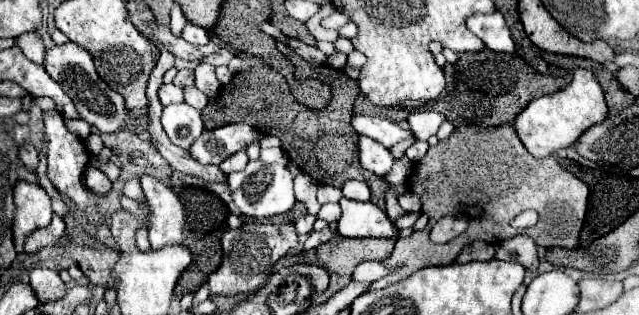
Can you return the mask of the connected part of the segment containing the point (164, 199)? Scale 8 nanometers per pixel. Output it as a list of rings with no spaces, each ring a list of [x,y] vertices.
[[[151,176],[141,178],[141,188],[151,208],[151,224],[149,224],[151,248],[159,250],[165,246],[183,246],[185,210],[177,194],[169,186]]]

